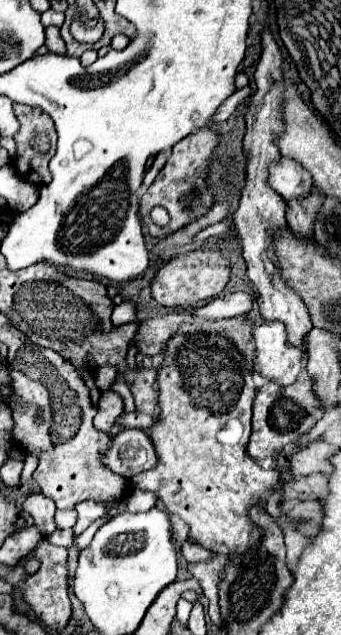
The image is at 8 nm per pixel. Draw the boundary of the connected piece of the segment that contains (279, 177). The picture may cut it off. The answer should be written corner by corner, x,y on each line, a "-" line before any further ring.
281,157
269,167
269,185
287,201
305,199
313,191
313,179
297,161

